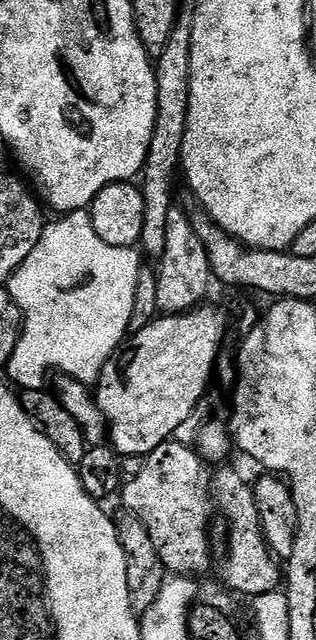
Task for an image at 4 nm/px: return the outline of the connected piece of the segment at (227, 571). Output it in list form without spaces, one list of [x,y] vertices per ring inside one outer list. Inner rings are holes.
[[[222,466],[214,476],[214,496],[230,519],[230,553],[222,564],[222,580],[234,592],[242,596],[257,598],[269,592],[279,591],[284,580],[284,568],[271,552],[262,536],[262,524],[258,521],[258,511],[254,501],[254,490],[245,484],[232,469]]]

